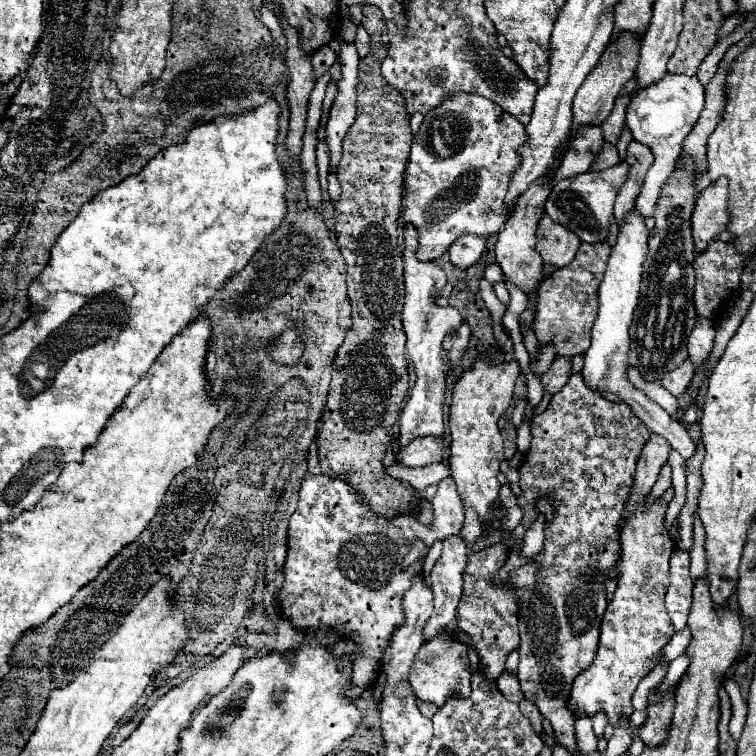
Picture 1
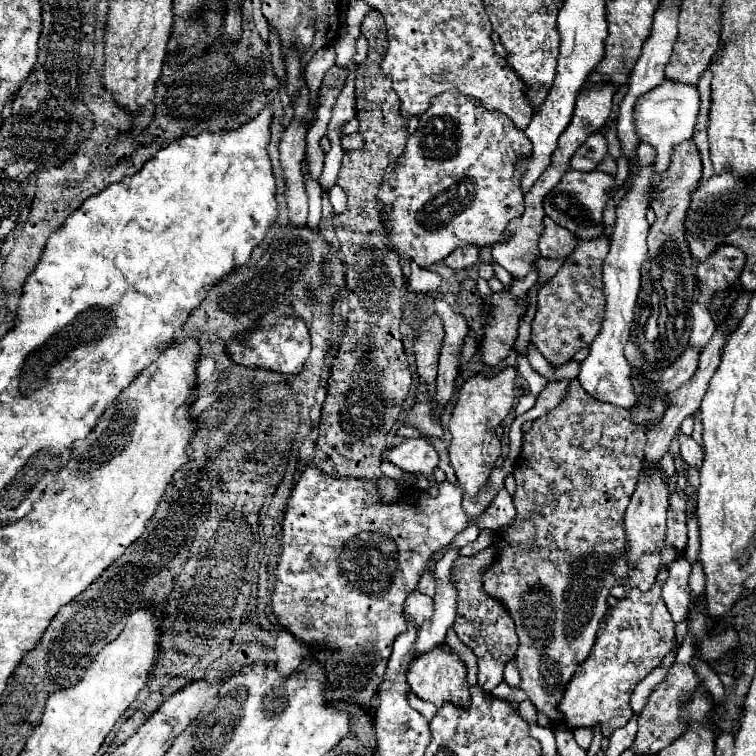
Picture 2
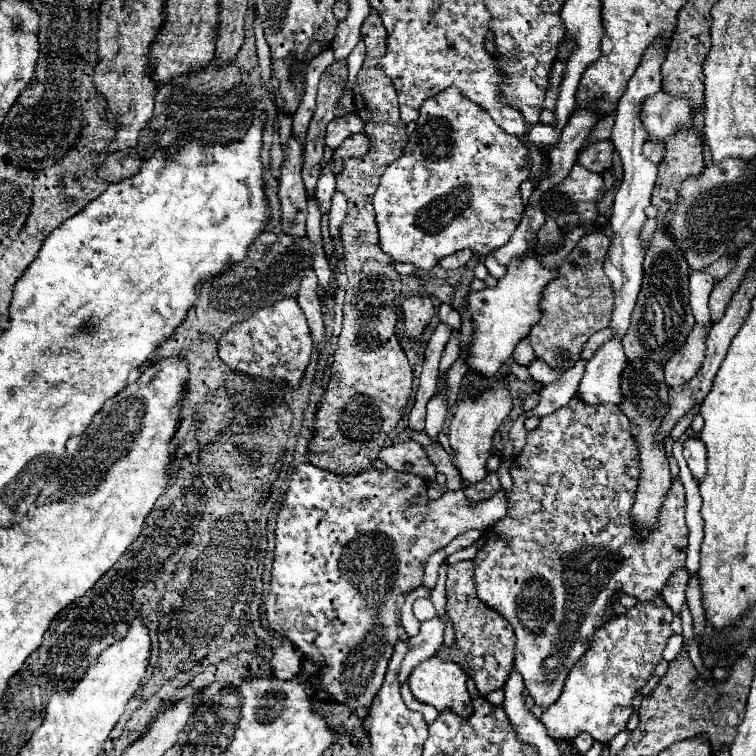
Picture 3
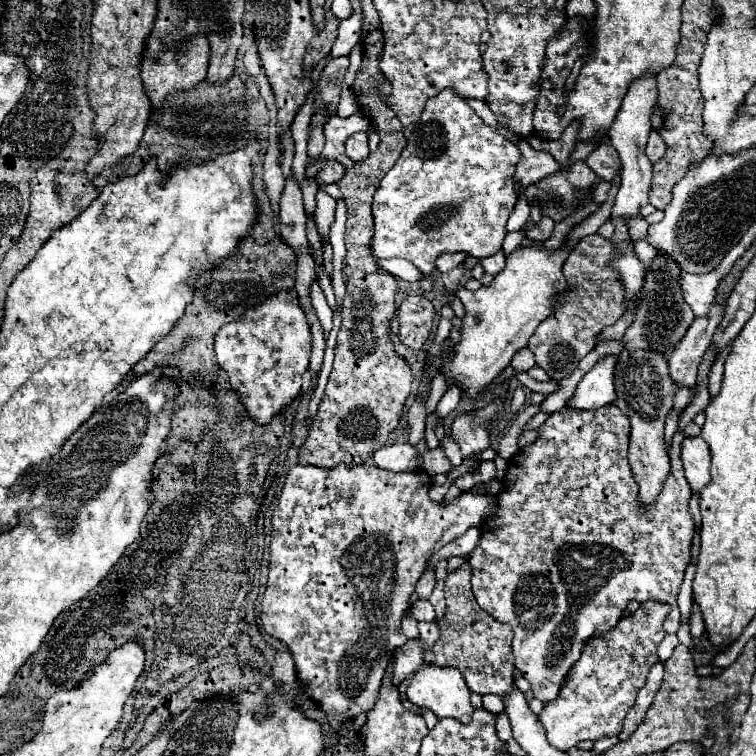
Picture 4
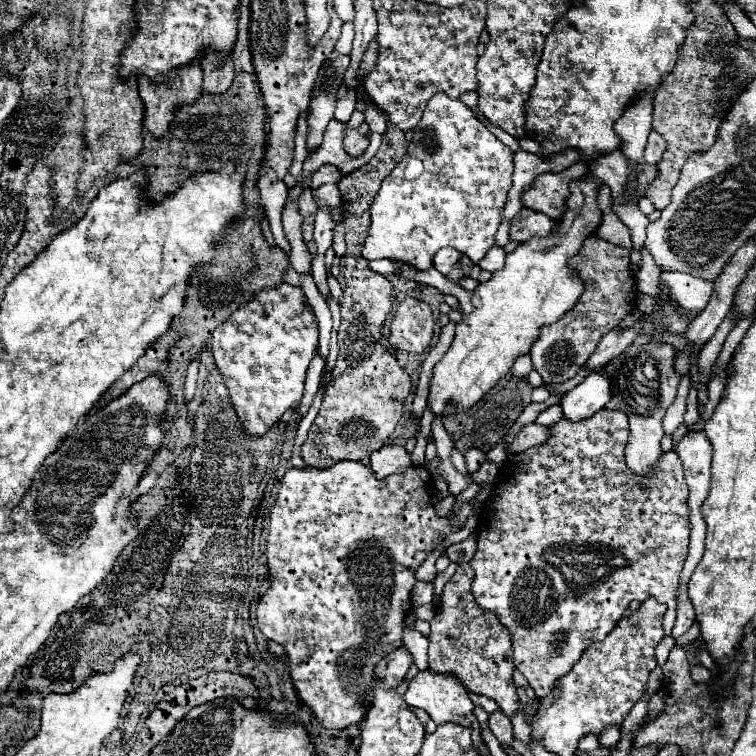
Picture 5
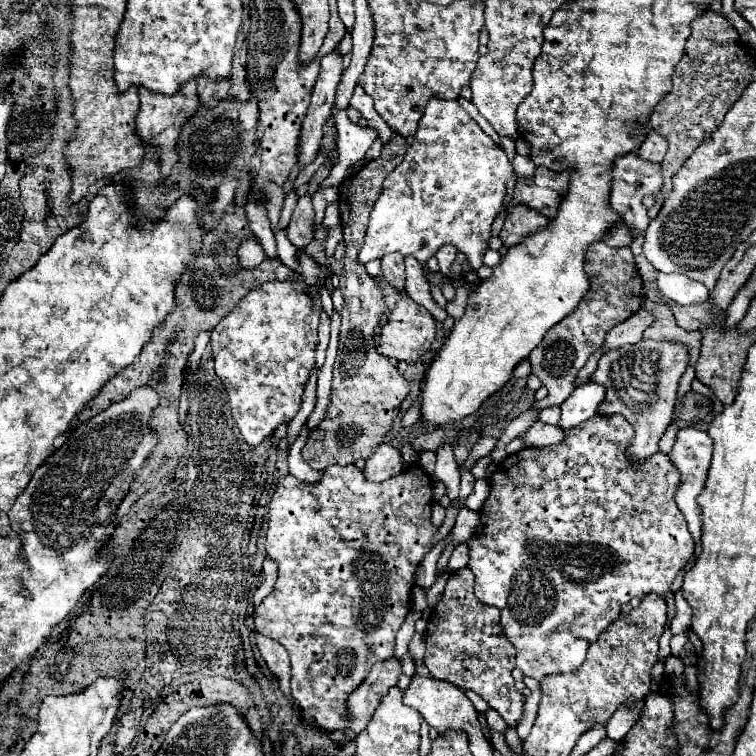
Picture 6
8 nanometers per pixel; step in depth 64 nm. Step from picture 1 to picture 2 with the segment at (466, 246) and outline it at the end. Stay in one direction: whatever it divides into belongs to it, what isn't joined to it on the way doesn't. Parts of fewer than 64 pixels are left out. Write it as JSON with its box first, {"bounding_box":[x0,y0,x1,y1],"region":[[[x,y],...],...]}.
{"bounding_box":[444,244,480,270],"region":[[[466,244],[462,248],[456,248],[452,254],[448,254],[444,258],[444,262],[446,262],[446,266],[450,266],[454,270],[462,270],[462,268],[468,268],[478,262],[478,252],[480,252],[478,244]]]}

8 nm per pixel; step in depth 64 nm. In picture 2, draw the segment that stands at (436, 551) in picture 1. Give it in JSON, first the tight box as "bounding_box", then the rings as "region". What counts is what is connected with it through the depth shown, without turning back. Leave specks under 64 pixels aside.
{"bounding_box":[416,567,436,597],"region":[[[427,567],[425,568],[421,576],[421,579],[416,587],[416,590],[430,597],[433,597],[435,594],[436,583],[432,574],[429,572]]]}

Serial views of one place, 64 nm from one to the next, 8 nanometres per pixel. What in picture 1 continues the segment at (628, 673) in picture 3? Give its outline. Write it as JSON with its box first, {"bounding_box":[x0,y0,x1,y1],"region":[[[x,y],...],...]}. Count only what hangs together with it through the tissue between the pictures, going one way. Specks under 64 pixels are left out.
{"bounding_box":[572,502,674,724],"region":[[[660,502],[648,510],[640,506],[640,512],[620,530],[620,556],[616,562],[618,586],[602,618],[600,646],[594,664],[572,684],[572,710],[576,714],[590,712],[590,716],[594,716],[598,710],[604,710],[610,724],[616,724],[622,714],[630,716],[634,712],[630,698],[638,682],[650,672],[660,650],[672,638],[672,624],[664,598],[670,584],[668,560],[674,552],[674,542],[664,532],[664,512],[666,506]]]}

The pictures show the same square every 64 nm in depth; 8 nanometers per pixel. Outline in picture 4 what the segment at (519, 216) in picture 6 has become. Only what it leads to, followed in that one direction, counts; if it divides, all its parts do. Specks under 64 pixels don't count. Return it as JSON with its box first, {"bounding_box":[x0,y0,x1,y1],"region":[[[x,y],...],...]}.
{"bounding_box":[528,216,554,242],"region":[[[544,216],[540,224],[536,224],[536,226],[528,228],[528,238],[538,240],[538,242],[544,242],[544,240],[548,240],[548,238],[550,238],[552,230],[554,230],[554,222],[552,222],[548,216]]]}

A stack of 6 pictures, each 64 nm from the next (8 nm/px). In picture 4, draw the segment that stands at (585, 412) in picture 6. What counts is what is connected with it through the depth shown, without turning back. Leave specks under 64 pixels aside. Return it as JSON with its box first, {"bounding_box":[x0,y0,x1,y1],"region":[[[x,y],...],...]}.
{"bounding_box":[568,354,620,410],"region":[[[604,354],[596,362],[596,366],[580,380],[568,406],[580,408],[580,410],[594,410],[616,400],[614,368],[618,360],[620,360],[618,354]]]}

